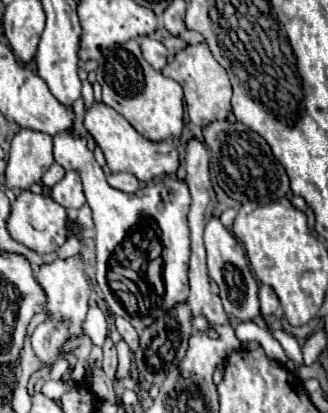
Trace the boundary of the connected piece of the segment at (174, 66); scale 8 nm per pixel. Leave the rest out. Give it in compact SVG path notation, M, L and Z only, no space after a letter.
M205 43L189 45L181 49L175 55L173 63L167 63L163 67L163 75L175 79L183 87L185 101L187 101L187 113L195 125L203 127L213 119L227 119L229 109L231 109L231 95L233 95L231 83L229 83L225 69L215 61L215 57L211 55Z

